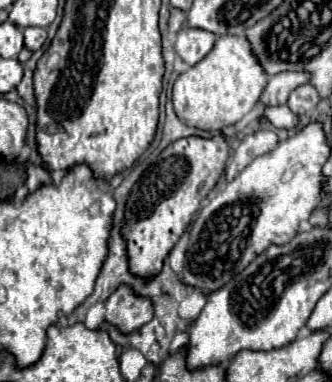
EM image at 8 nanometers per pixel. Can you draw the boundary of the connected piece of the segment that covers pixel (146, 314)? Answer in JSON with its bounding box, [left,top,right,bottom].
[104,285,152,335]

